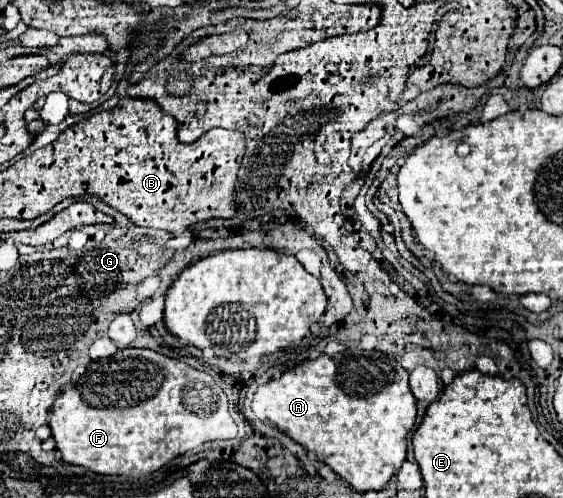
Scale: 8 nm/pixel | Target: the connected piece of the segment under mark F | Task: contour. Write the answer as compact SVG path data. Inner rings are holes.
M131 347L131 349L121 349L121 351L117 351L115 355L111 355L111 357L107 357L107 359L93 361L93 363L87 367L87 373L85 373L81 379L77 379L73 385L75 385L75 387L63 391L63 393L57 397L57 401L55 401L55 405L53 405L53 419L51 419L49 427L51 427L51 431L53 431L53 437L55 437L55 441L57 441L57 449L61 451L65 463L87 467L87 469L91 469L93 473L99 473L99 475L127 475L127 477L139 479L139 477L145 477L145 475L149 475L149 473L155 473L157 469L161 469L161 467L163 467L165 463L169 463L171 459L175 459L175 457L179 457L179 455L183 455L183 453L187 453L187 451L199 447L199 445L205 443L205 441L233 439L233 437L237 437L237 425L235 425L235 421L231 419L229 409L227 409L227 395L225 395L223 389L217 385L217 381L215 381L211 375L207 375L207 373L203 373L203 371L197 371L197 369L193 369L191 365L187 365L187 363L183 363L183 361L179 361L179 359L169 359L169 357L165 357L165 355L157 353L157 351L151 351L151 349L133 349L133 347Z

